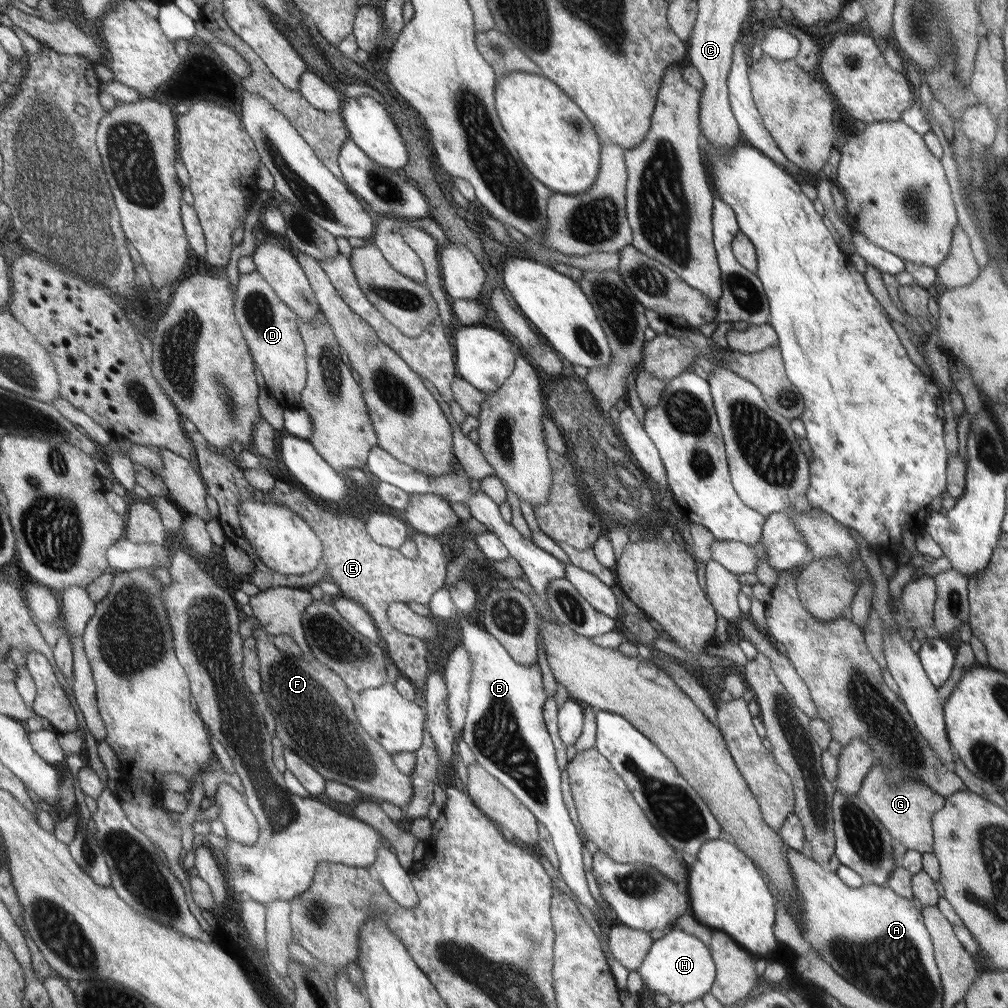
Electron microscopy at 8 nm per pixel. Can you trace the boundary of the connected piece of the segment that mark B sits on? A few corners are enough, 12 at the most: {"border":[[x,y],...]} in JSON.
{"border":[[436,590],[472,664],[460,731],[475,763],[545,827],[560,885],[591,914],[581,840],[541,716],[538,663],[516,663]]}

